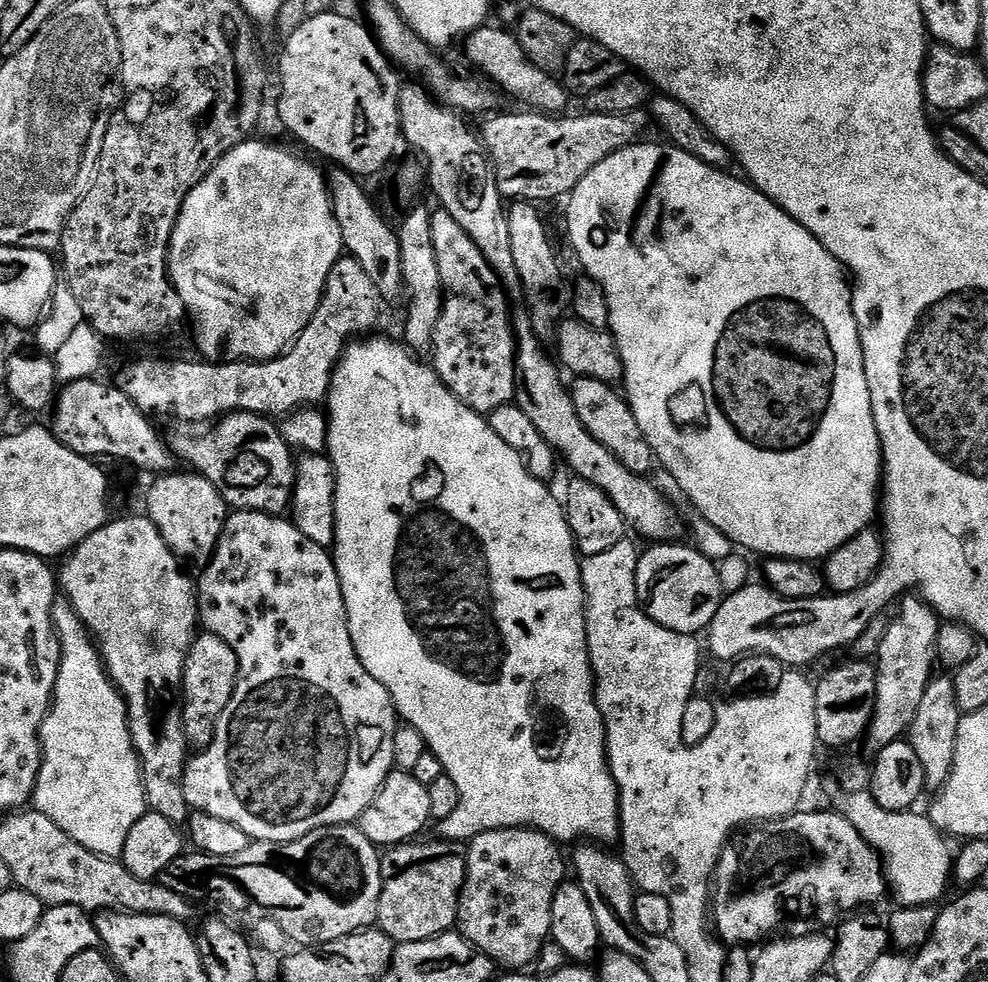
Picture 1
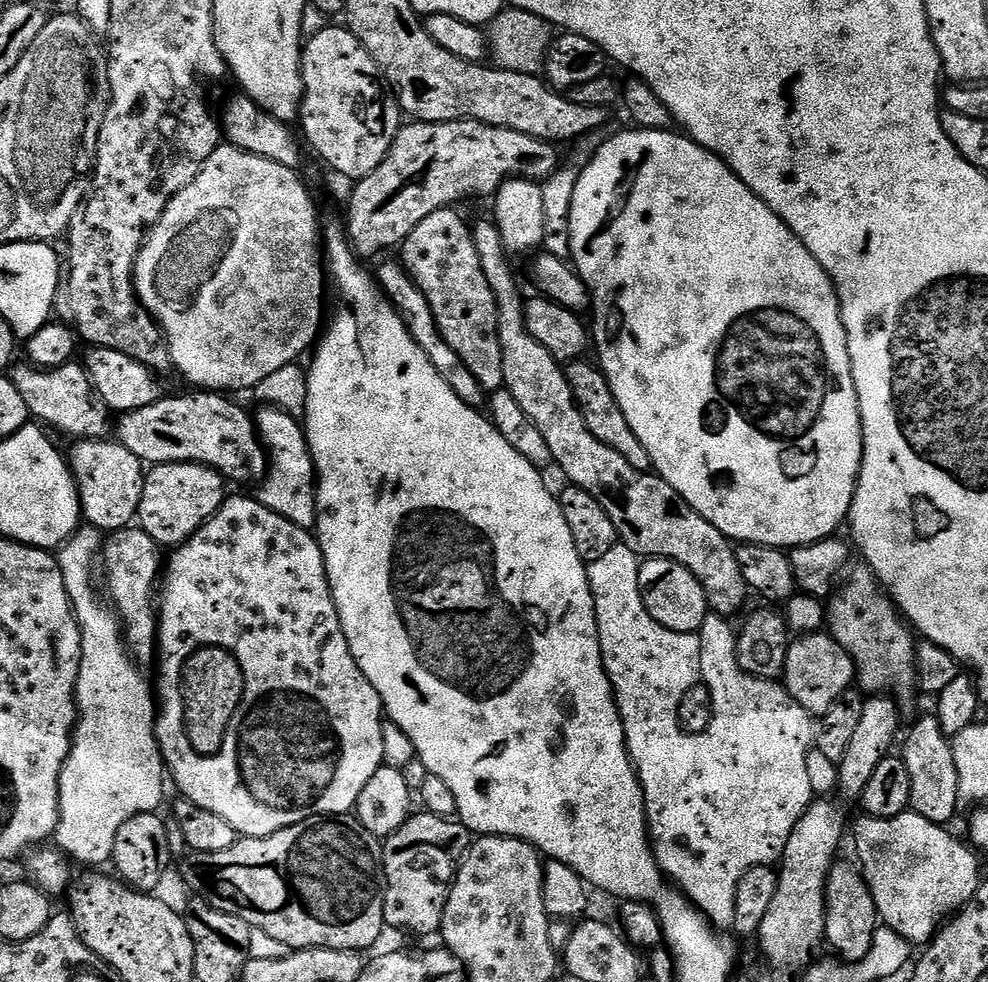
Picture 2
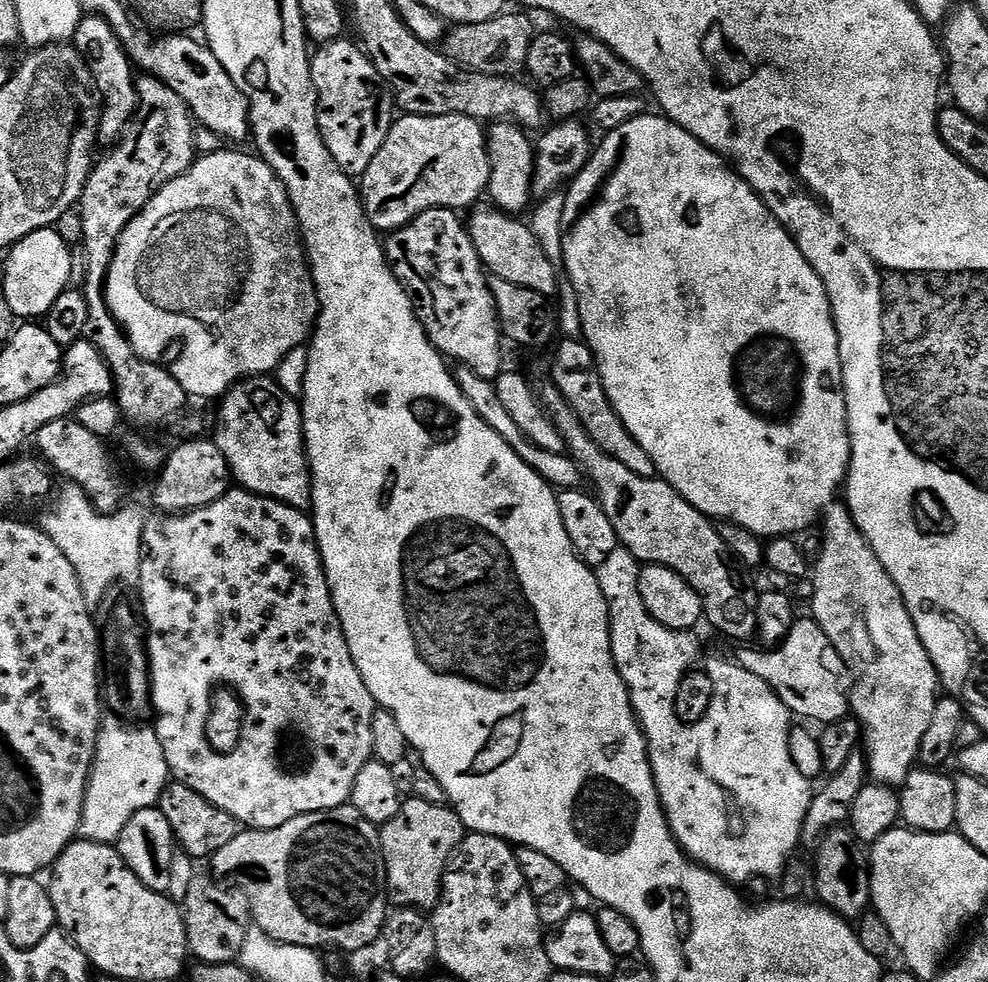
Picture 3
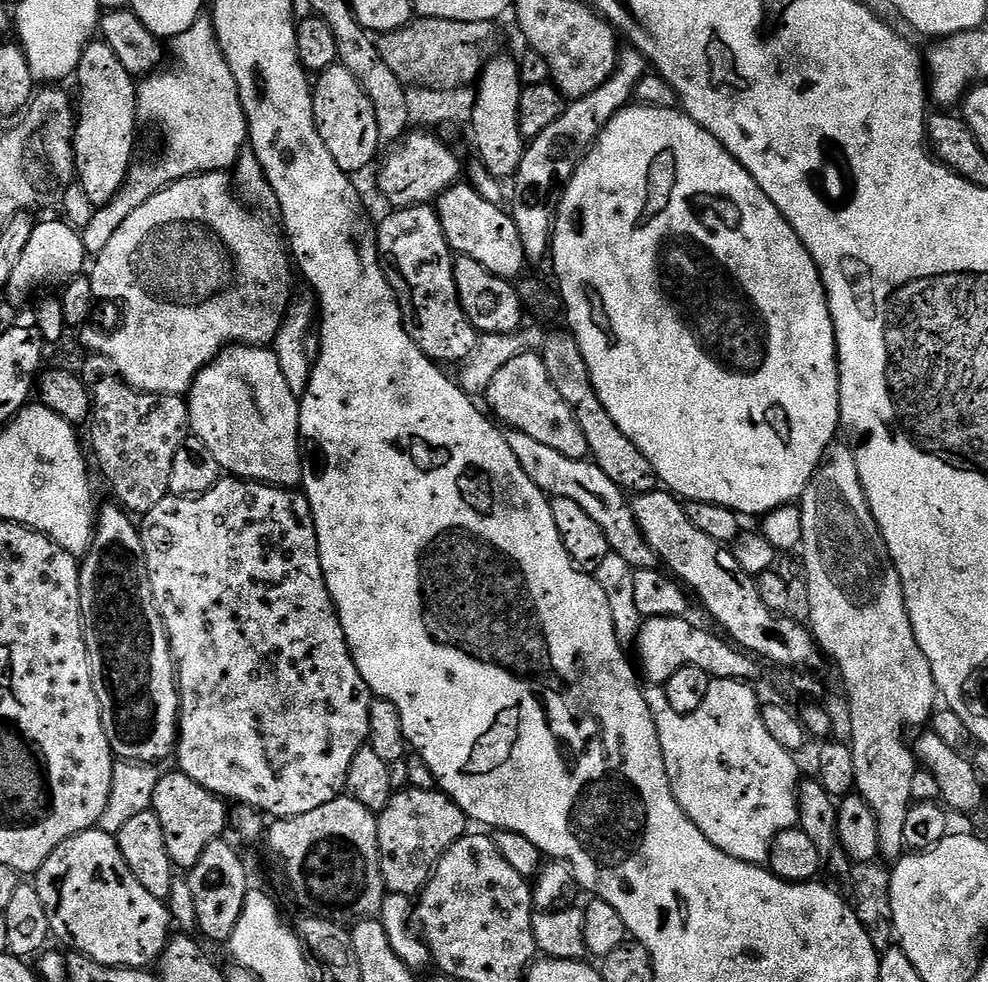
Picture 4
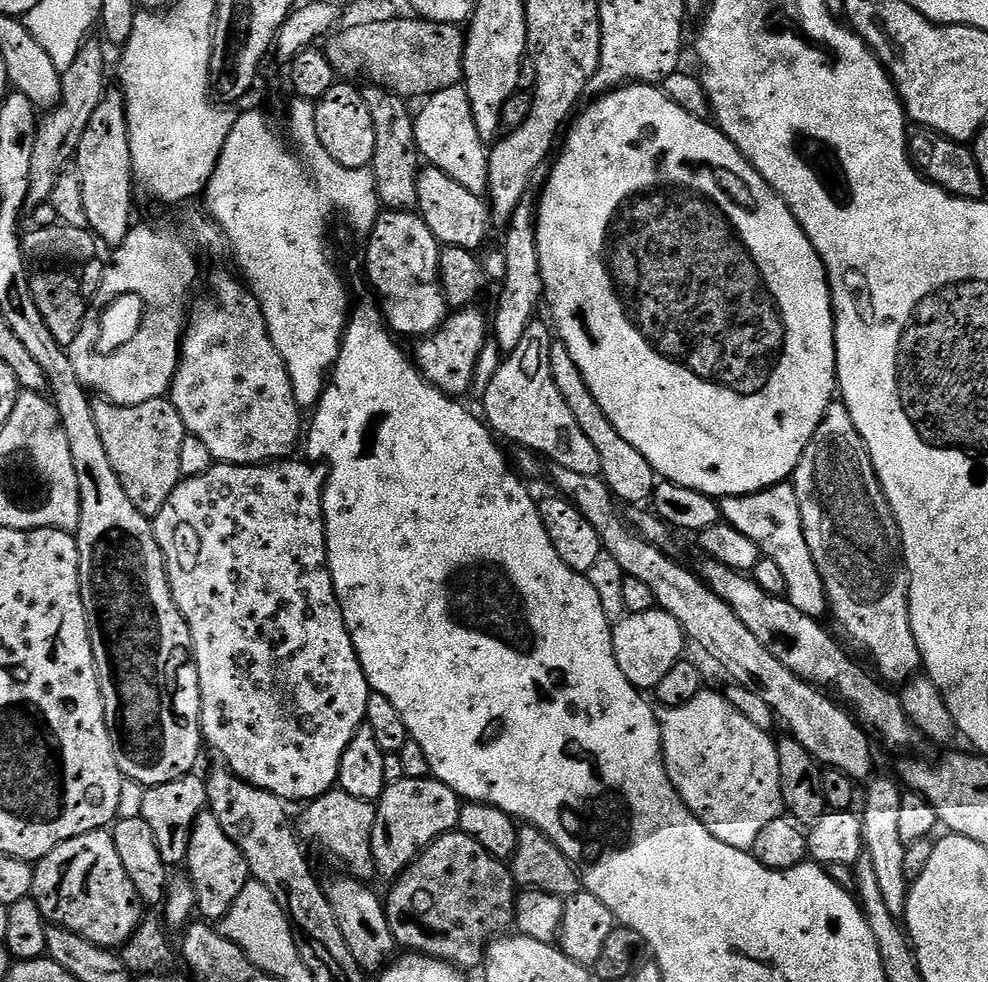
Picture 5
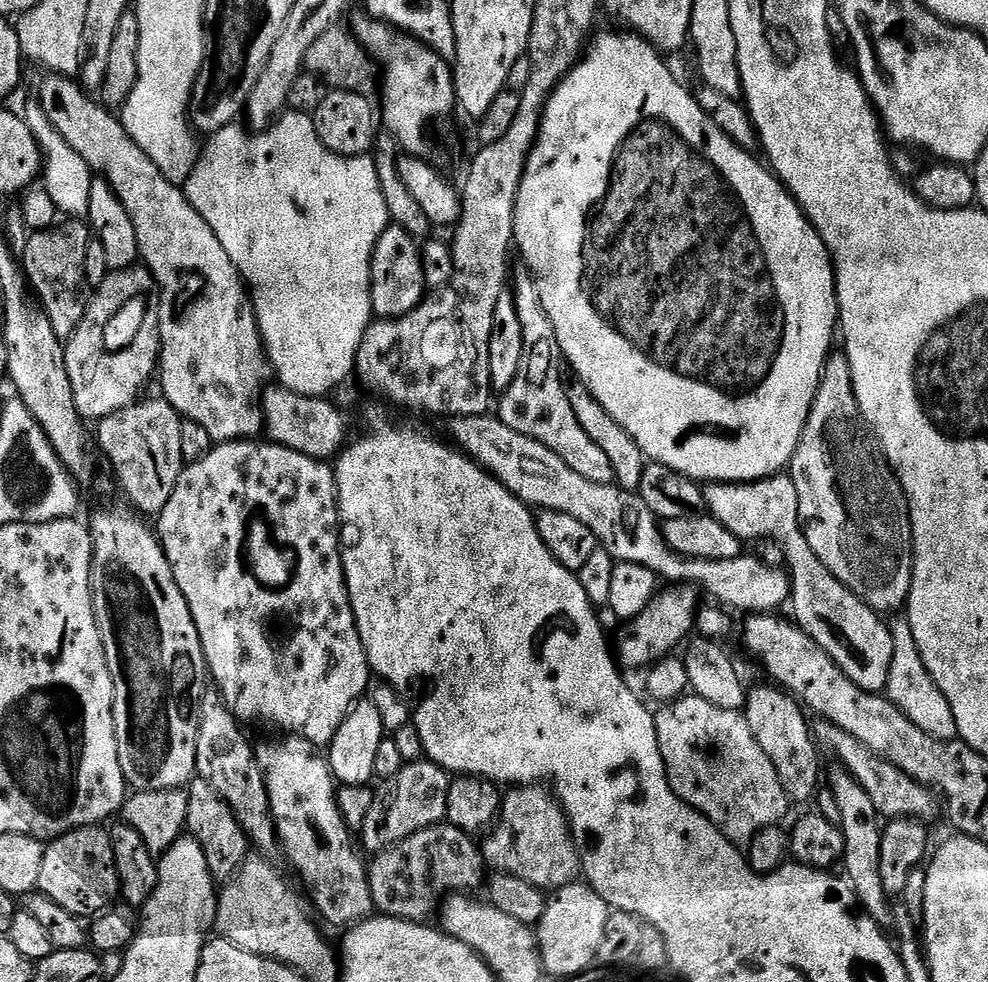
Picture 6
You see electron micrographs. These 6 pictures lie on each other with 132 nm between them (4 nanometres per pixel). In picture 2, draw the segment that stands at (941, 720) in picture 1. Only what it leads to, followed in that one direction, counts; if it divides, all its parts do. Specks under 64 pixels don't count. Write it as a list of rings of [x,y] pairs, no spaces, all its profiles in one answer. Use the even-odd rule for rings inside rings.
[[[934,714],[924,716],[912,728],[912,733],[908,737],[905,735],[904,752],[902,758],[906,762],[906,770],[910,770],[910,808],[917,812],[922,818],[941,826],[951,825],[951,820],[956,816],[956,807],[961,807],[959,798],[959,774],[955,768],[954,750],[952,740],[944,735],[940,728],[940,722]]]

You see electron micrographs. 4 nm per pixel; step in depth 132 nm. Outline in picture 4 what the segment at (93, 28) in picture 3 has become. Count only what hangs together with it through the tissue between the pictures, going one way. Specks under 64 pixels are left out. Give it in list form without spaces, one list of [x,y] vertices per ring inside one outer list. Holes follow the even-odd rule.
[[[102,38],[93,39],[92,43],[86,46],[80,64],[76,67],[74,80],[75,83],[80,83],[76,137],[72,140],[72,145],[76,150],[76,175],[78,183],[86,190],[86,198],[90,198],[90,202],[99,210],[116,199],[121,186],[126,182],[128,173],[134,167],[132,155],[136,152],[136,116],[138,117],[136,89],[138,84],[128,73],[126,66],[118,62],[114,50],[110,50],[110,46]]]

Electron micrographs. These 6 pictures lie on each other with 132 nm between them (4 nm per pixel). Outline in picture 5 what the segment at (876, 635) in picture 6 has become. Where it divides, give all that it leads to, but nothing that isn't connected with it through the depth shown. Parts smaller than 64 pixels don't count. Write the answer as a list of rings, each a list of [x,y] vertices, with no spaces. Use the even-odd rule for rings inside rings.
[[[785,482],[745,496],[726,496],[719,501],[719,506],[723,523],[729,524],[734,530],[742,530],[742,534],[746,534],[746,538],[758,546],[761,554],[778,562],[782,575],[786,577],[786,598],[789,602],[802,610],[802,614],[823,617],[823,612],[825,615],[830,608],[828,595],[814,562],[814,554],[810,554],[810,546],[806,546],[795,487]]]

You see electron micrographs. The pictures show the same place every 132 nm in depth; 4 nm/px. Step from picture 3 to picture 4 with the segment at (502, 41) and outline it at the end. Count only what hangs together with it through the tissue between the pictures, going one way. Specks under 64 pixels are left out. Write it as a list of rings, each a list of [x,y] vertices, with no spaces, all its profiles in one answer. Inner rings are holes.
[[[425,16],[413,19],[405,28],[379,37],[386,66],[398,74],[405,86],[454,90],[475,85],[485,63],[497,55],[496,27],[492,22],[458,22]]]

